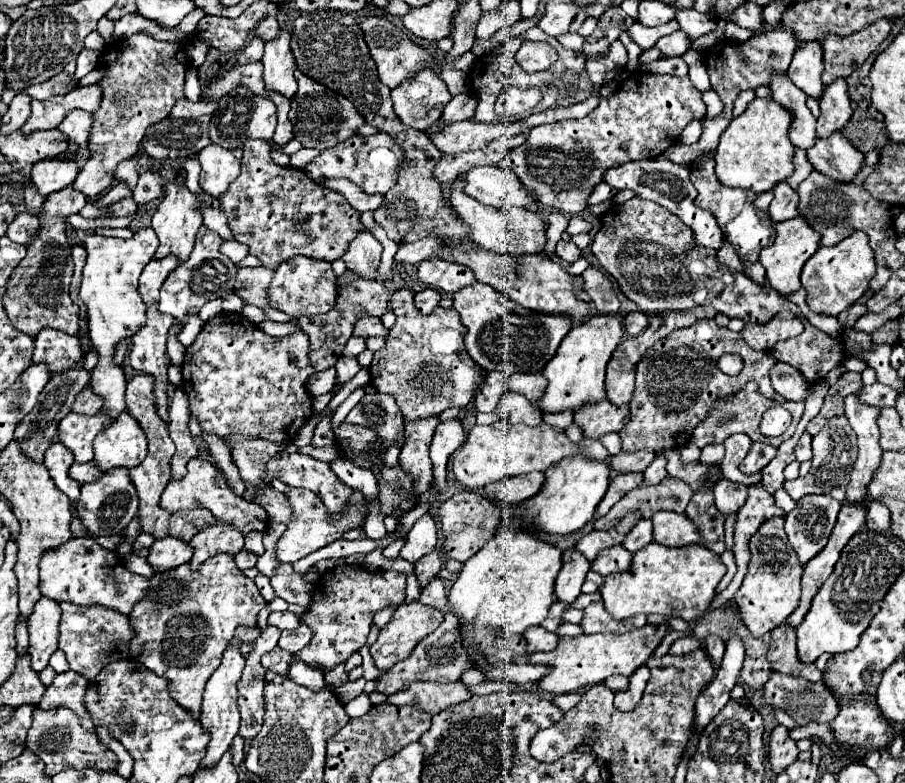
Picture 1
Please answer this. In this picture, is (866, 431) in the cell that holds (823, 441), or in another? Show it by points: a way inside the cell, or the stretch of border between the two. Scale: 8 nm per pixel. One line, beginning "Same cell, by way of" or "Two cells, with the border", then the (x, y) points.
Two cells, with the border (844, 414), (858, 437), (857, 460), (855, 464), (852, 464), (847, 488), (845, 489), (844, 503)

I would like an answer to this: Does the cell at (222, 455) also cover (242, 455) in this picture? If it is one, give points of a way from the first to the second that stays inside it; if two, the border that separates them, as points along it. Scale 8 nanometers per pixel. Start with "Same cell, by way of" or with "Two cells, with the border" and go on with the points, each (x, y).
Two cells, with the border (232, 448), (232, 462), (237, 466), (241, 479), (244, 481), (244, 483)

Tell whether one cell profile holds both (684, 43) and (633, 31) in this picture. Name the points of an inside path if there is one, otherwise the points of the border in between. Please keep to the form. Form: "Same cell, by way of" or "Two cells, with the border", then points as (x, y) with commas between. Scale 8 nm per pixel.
Two cells, with the border (656, 46), (657, 41), (659, 41), (661, 37), (674, 33), (678, 28)

